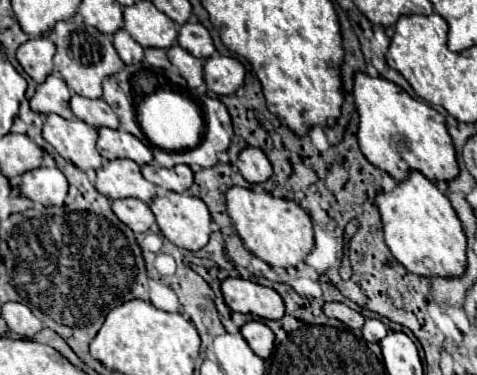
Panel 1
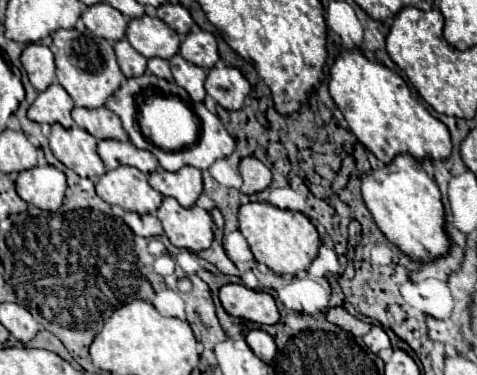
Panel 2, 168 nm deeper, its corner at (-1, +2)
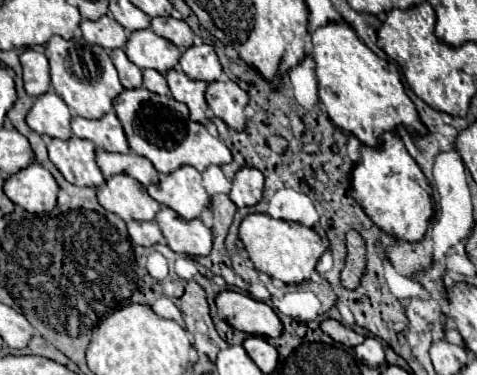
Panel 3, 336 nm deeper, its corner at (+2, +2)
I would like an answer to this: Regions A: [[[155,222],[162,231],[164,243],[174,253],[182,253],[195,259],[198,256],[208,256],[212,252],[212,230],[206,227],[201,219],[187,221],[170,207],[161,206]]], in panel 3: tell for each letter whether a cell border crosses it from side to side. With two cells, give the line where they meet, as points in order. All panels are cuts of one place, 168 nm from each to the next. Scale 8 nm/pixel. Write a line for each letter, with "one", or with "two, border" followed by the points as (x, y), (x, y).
A: one

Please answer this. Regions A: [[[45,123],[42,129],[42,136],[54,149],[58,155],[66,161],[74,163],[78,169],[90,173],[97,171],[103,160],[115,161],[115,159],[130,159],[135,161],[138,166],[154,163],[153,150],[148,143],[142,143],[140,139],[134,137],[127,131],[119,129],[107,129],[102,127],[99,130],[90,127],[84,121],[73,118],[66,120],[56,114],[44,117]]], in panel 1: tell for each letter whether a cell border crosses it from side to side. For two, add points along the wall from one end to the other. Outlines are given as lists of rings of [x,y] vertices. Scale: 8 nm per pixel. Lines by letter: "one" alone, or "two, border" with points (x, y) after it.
A: two, border (98, 130), (95, 148), (103, 159)

